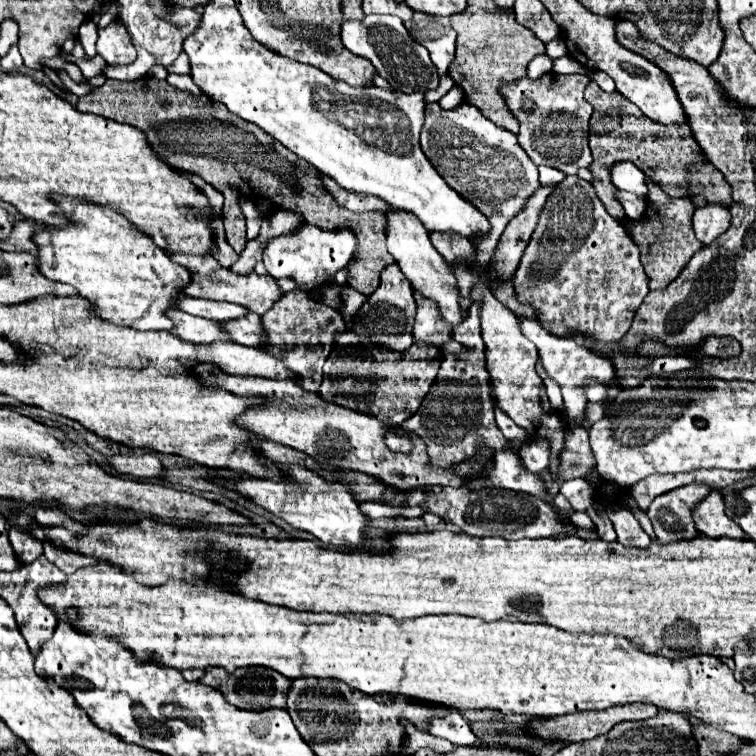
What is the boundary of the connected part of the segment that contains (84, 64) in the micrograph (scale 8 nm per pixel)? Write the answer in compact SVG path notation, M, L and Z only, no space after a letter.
M62 52L60 56L67 62L76 64L86 78L93 78L102 74L103 68L107 65L105 60L96 55L90 60L76 58L72 54Z

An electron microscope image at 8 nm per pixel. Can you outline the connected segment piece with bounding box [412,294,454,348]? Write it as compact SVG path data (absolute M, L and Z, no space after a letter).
M415 294L415 302L417 316L412 332L414 340L424 341L440 348L444 342L454 338L452 326L441 318L437 304L419 294Z

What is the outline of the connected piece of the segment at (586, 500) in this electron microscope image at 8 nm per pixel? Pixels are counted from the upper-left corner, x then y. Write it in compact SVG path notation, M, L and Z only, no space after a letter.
M583 478L567 480L567 484L563 484L559 492L571 502L575 510L587 510L595 502L595 490Z

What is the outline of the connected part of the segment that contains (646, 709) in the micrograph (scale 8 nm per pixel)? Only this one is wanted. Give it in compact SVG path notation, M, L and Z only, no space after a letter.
M623 704L615 708L607 708L603 712L575 712L563 714L555 718L547 718L543 722L533 724L531 732L539 734L545 740L565 740L565 742L581 742L591 740L609 732L617 722L623 720L645 720L659 714L659 708L653 704Z

